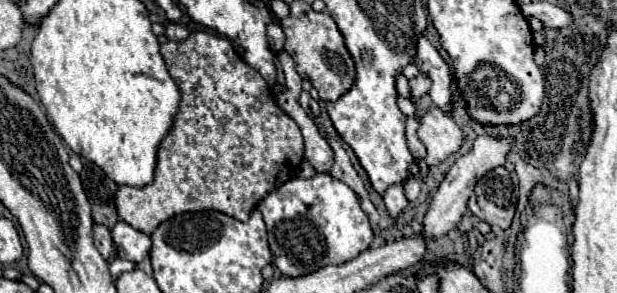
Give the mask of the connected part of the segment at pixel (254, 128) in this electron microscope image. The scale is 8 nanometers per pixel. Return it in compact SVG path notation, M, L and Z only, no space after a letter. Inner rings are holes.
M194 31L186 41L164 43L162 57L180 89L180 109L172 131L168 131L160 143L154 181L140 189L128 185L118 187L118 219L146 235L150 235L162 221L186 211L214 209L238 221L246 221L260 199L298 173L304 157L304 143L298 125L270 97L268 85L260 73L238 59L232 43L226 37Z

